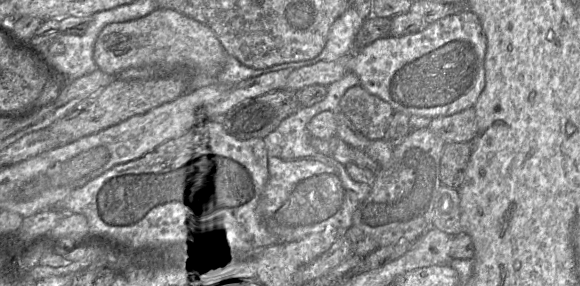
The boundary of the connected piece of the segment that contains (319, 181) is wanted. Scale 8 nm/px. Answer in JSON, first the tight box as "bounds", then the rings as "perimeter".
{"bounds":[258,71,371,243],"perimeter":[[[352,71],[347,72],[341,79],[327,86],[327,94],[323,100],[310,107],[298,108],[263,139],[267,152],[269,177],[259,198],[258,216],[276,237],[276,241],[286,243],[300,240],[310,234],[321,232],[325,228],[336,228],[342,233],[353,225],[353,213],[369,193],[371,185],[354,181],[344,165],[316,151],[311,145],[312,136],[307,125],[313,116],[322,111],[336,111],[346,90],[358,84],[360,84],[358,76]]]}

